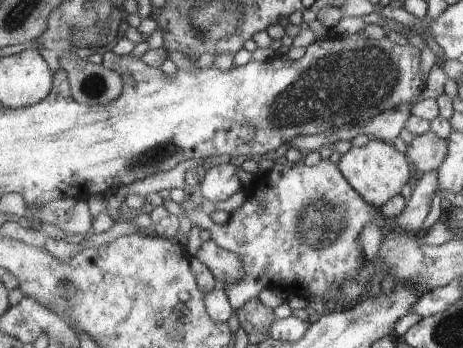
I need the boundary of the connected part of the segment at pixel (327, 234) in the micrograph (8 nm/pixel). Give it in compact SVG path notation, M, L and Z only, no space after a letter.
M280 159L269 172L255 175L253 184L245 188L246 202L231 213L224 224L215 224L210 214L200 208L187 211L169 199L163 200L162 206L172 214L185 214L193 226L209 231L219 247L242 259L244 276L239 282L225 286L224 290L234 309L245 306L249 300L258 298L263 290L270 289L307 300L318 296L329 310L333 310L339 307L336 292L365 262L359 245L365 224L373 221L383 232L393 228L420 234L423 222L431 212L433 198L440 189L438 169L423 174L403 214L389 219L358 194L337 164L323 160L309 167Z

